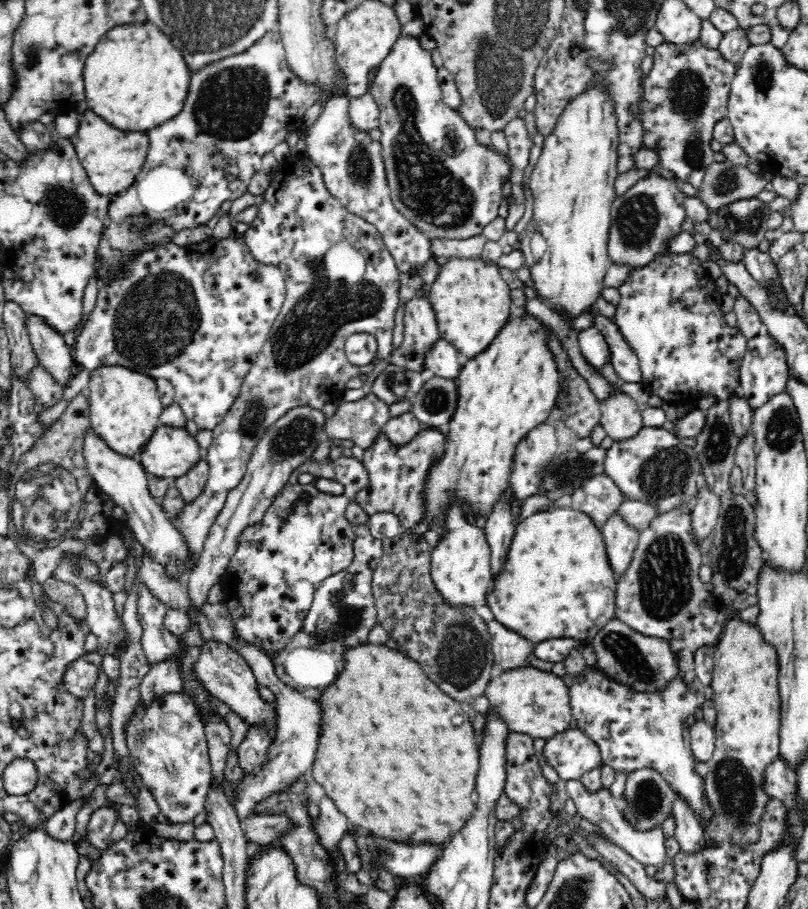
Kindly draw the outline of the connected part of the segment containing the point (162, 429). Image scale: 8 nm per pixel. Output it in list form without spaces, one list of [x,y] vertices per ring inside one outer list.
[[[162,424],[137,459],[151,475],[173,481],[202,460],[202,448],[185,426]]]

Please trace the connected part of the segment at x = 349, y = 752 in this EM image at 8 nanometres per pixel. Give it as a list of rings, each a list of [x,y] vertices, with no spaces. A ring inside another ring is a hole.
[[[367,644],[352,647],[344,652],[346,655],[346,668],[334,682],[332,688],[323,689],[321,694],[324,700],[324,728],[320,738],[320,748],[316,752],[313,766],[310,770],[314,779],[324,786],[325,794],[334,800],[336,806],[348,817],[352,827],[362,826],[373,836],[379,836],[397,844],[442,844],[452,840],[455,834],[466,826],[466,822],[472,818],[477,807],[476,801],[476,778],[479,770],[479,748],[476,741],[476,731],[470,720],[471,715],[465,705],[454,700],[432,681],[424,672],[424,668],[410,657],[396,649],[390,649],[385,645]]]

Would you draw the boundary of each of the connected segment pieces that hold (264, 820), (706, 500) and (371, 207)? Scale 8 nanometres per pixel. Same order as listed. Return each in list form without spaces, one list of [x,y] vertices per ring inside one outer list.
[[[255,815],[248,816],[244,822],[244,831],[249,842],[254,846],[266,846],[282,836],[290,828],[286,816]]]
[[[700,490],[694,499],[692,512],[695,534],[704,540],[715,530],[722,509],[722,498],[710,490]]]
[[[334,94],[322,100],[323,109],[318,115],[316,122],[302,135],[306,144],[306,154],[322,171],[326,188],[334,195],[343,208],[356,214],[360,218],[376,225],[382,233],[385,245],[390,249],[392,256],[396,259],[399,272],[415,273],[424,268],[430,260],[435,260],[432,253],[432,240],[426,238],[412,221],[402,214],[392,202],[390,185],[386,176],[384,166],[383,144],[374,140],[368,131],[356,127],[350,118],[350,97],[343,94]]]

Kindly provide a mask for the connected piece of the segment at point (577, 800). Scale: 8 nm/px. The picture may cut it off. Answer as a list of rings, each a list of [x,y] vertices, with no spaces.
[[[580,779],[566,781],[567,795],[574,801],[577,812],[584,819],[598,825],[602,834],[606,834],[609,840],[620,845],[630,856],[634,857],[644,866],[656,866],[660,870],[669,861],[665,853],[665,839],[662,825],[654,825],[651,829],[638,829],[634,823],[628,821],[628,816],[624,813],[622,804],[619,803],[610,793],[610,788],[601,786],[594,792],[588,790]]]

